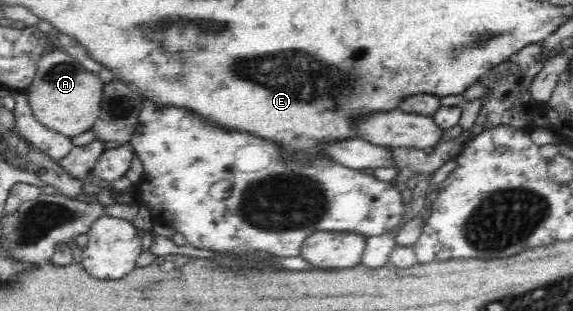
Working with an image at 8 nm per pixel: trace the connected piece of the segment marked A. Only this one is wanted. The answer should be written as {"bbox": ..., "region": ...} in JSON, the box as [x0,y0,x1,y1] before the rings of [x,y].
{"bbox":[25,51,104,138],"region":[[[52,51],[43,55],[38,62],[33,80],[25,88],[29,109],[35,120],[49,131],[67,138],[75,138],[92,130],[99,118],[104,82],[97,73],[87,71],[66,51]]]}

